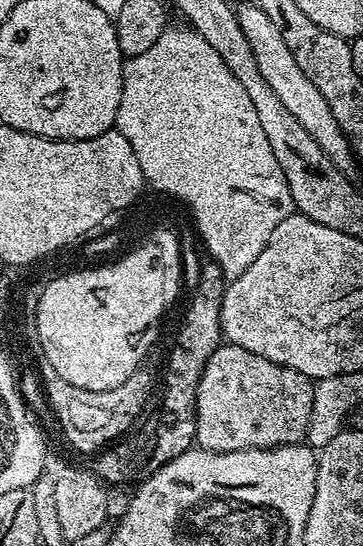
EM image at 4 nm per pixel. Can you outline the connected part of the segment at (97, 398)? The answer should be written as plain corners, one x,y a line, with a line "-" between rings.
43,359
39,362
37,373
45,389
47,402
63,427
67,445
78,452
88,452
87,454
94,454
111,444
112,437
130,423
138,408
148,402
156,386
155,377
152,372
150,376
146,366
137,368
126,381
112,390
84,390
80,386
72,386
72,382
64,382
64,378
56,374
52,362

